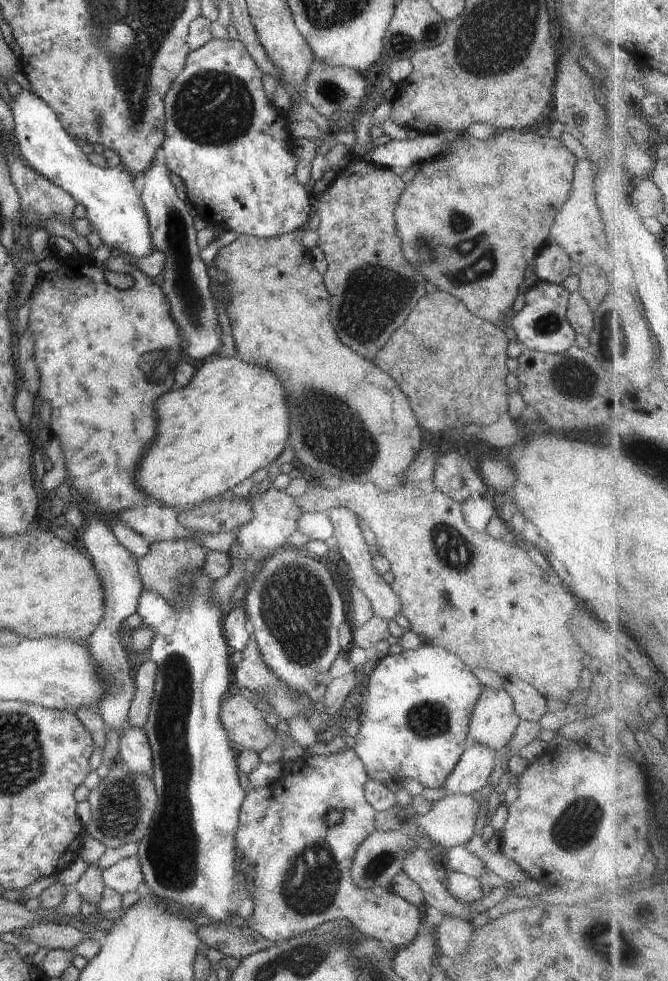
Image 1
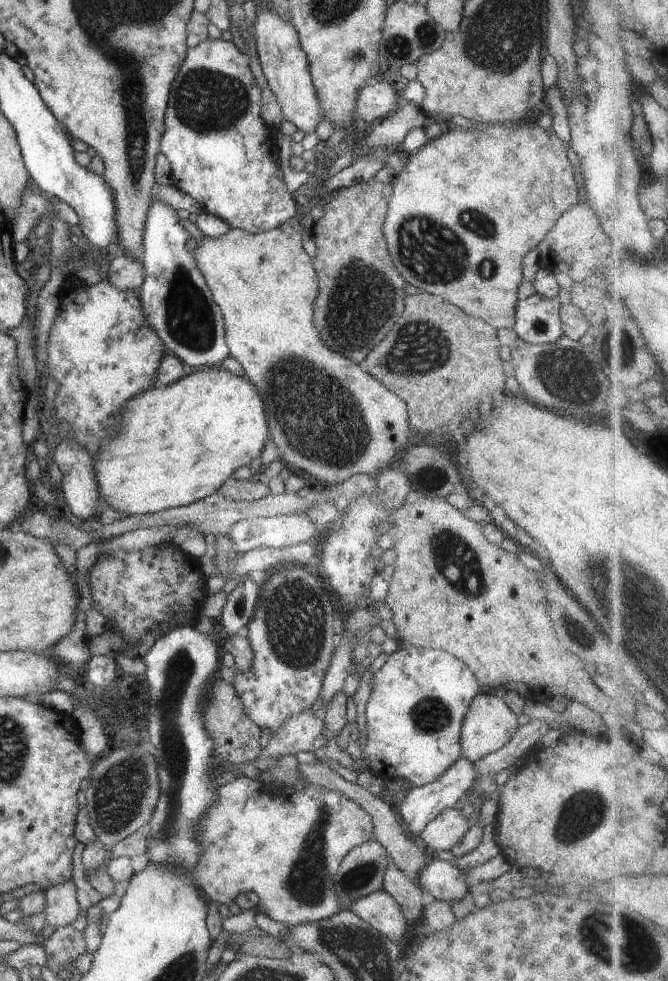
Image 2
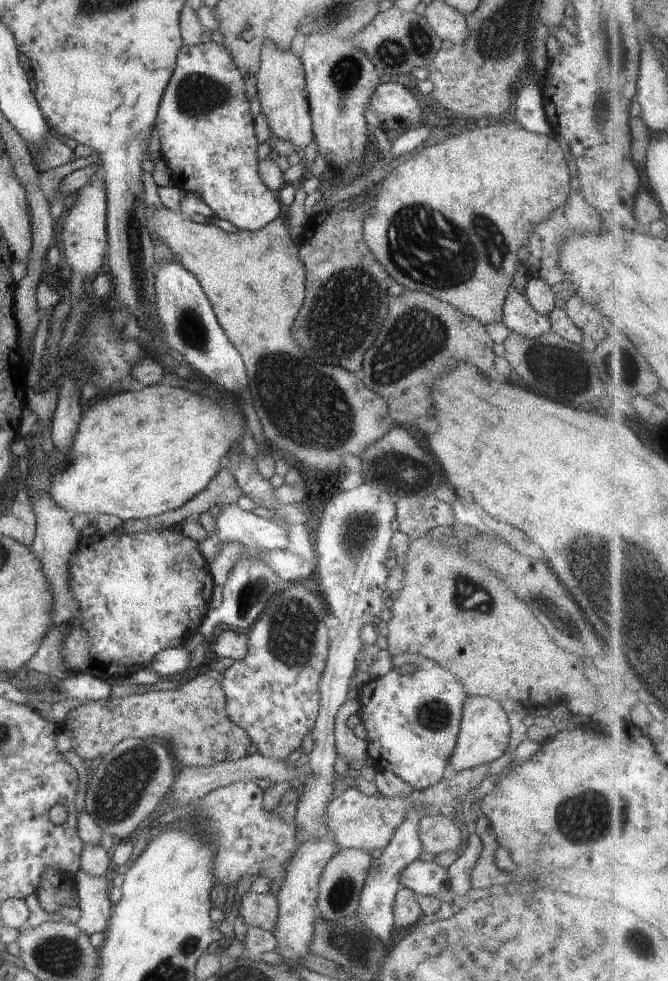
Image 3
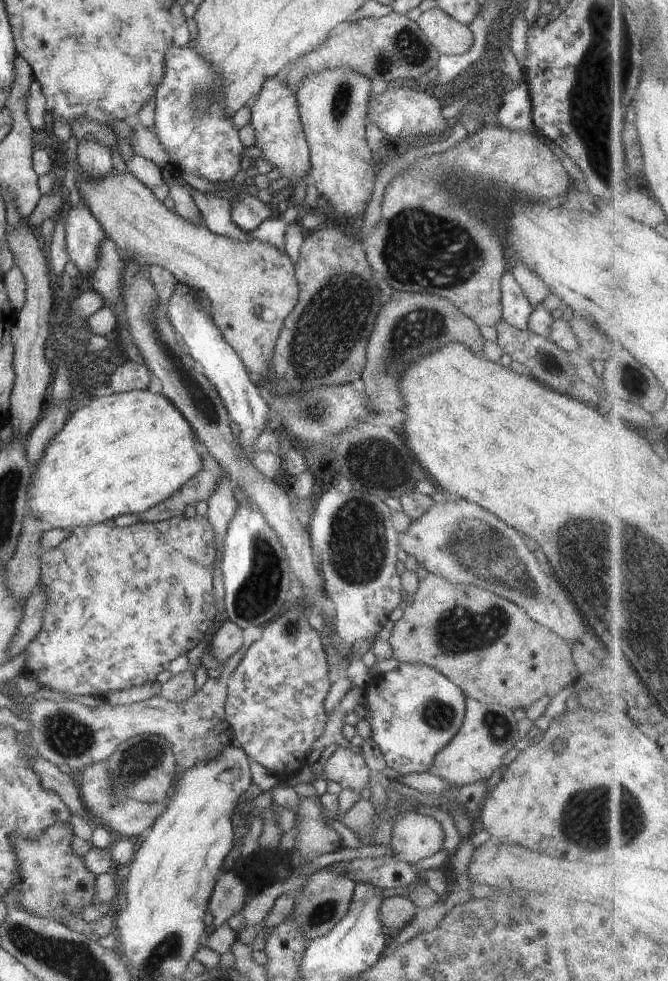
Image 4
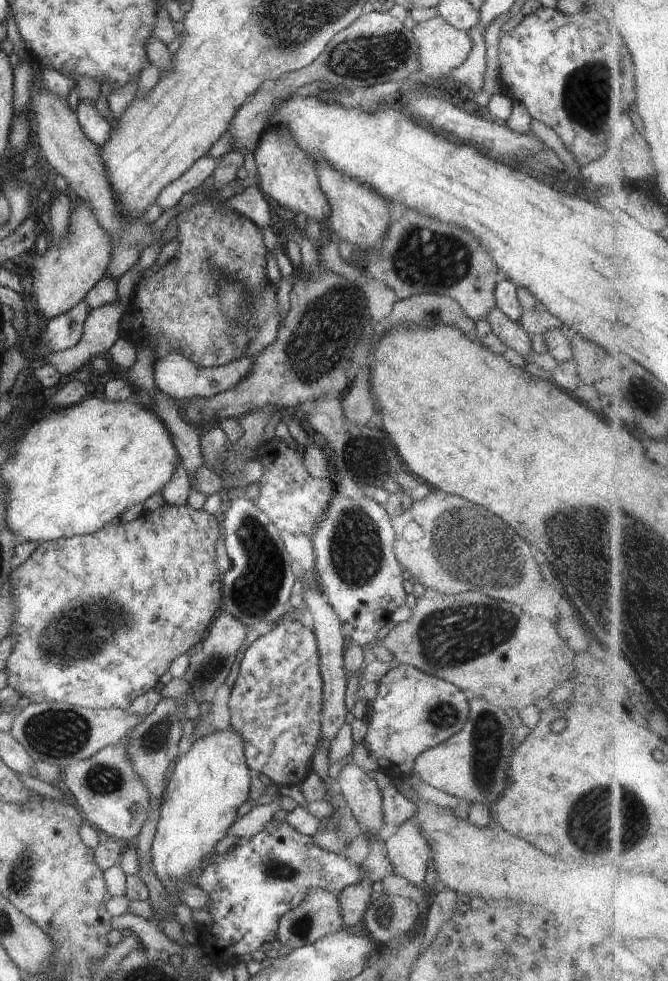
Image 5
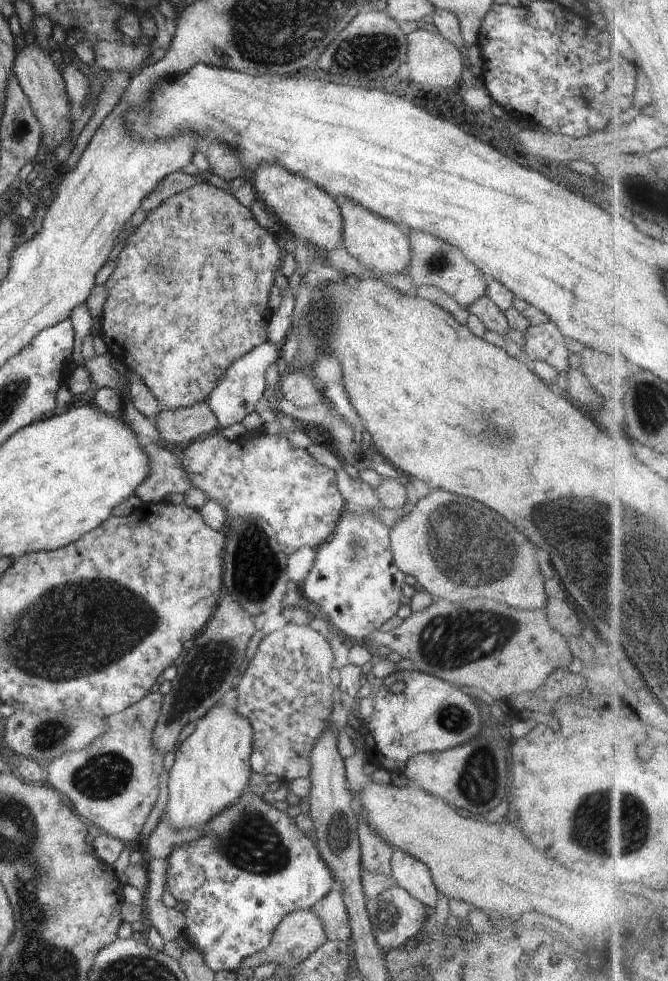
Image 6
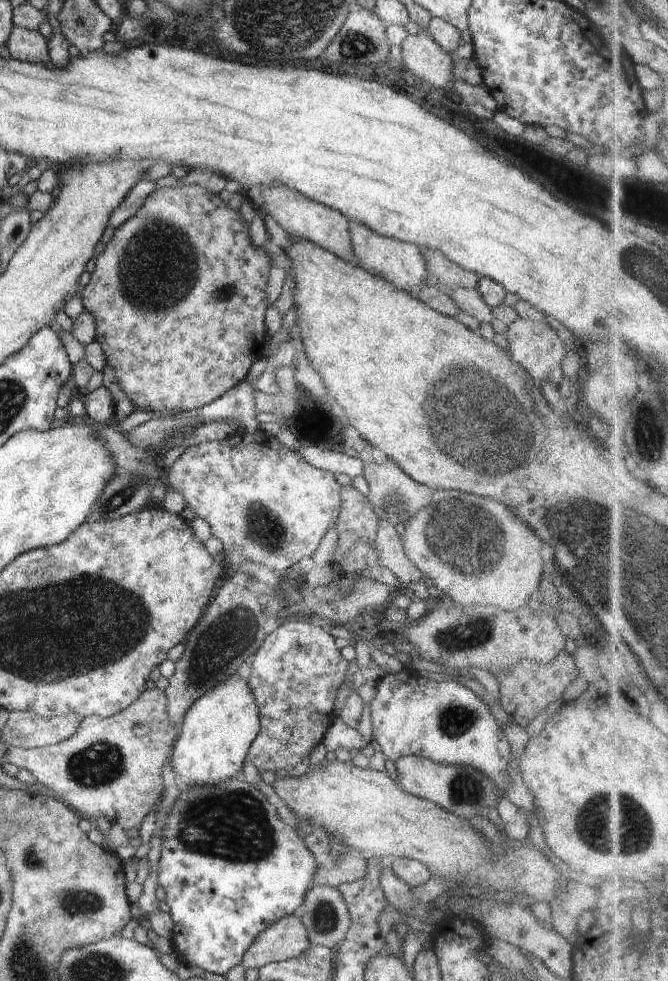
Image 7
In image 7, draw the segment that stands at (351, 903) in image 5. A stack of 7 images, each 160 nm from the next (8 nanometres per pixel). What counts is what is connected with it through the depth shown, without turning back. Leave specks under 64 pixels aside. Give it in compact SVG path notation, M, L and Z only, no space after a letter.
M314 886L304 895L303 906L298 912L299 919L305 924L308 940L312 945L335 949L346 936L351 925L347 904L337 888Z

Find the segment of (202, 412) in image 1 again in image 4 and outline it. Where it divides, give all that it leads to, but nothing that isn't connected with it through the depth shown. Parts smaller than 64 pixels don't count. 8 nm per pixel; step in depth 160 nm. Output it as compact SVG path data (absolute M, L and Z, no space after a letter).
M146 390L113 393L105 397L90 396L85 399L89 404L86 404L82 408L73 408L62 430L44 447L44 452L37 462L35 469L33 471L31 470L29 488L27 489L26 512L43 523L48 523L51 527L50 530L53 528L62 528L62 530L71 531L76 527L89 527L100 524L103 521L106 522L106 520L112 520L122 514L140 514L152 508L152 506L156 506L159 502L170 498L170 496L186 484L187 480L190 480L190 477L198 474L198 471L201 469L200 450L203 451L203 447L195 436L191 424L188 424L182 413L164 395L153 394Z

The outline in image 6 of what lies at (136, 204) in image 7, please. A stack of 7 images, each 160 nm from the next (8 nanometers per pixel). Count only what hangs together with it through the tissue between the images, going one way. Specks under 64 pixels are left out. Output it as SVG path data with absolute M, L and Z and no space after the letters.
M180 171L173 172L165 176L157 185L152 189L152 192L144 197L140 203L139 209L149 213L154 210L164 199L174 194L182 192L191 186L197 185L198 182L203 182L200 177L195 175L186 175Z

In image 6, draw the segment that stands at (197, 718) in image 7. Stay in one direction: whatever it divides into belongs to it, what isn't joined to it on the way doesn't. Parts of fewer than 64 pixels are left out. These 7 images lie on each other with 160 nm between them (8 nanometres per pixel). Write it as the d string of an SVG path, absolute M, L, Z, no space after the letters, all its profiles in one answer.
M216 705L195 722L192 734L174 752L174 764L169 771L169 801L164 815L167 816L173 829L200 828L207 820L211 820L235 802L248 786L252 771L249 763L252 745L252 725L244 716L239 715L236 709L228 708L226 705Z

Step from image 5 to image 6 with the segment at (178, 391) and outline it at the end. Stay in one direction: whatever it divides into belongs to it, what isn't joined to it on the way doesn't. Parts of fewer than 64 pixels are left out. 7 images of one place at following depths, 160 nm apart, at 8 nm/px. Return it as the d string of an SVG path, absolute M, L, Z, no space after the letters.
M268 340L246 353L242 358L233 362L219 383L212 389L208 398L208 408L217 416L217 422L222 428L232 426L235 422L241 422L246 414L254 411L254 406L263 397L265 389L265 372L278 357L281 357L280 346Z

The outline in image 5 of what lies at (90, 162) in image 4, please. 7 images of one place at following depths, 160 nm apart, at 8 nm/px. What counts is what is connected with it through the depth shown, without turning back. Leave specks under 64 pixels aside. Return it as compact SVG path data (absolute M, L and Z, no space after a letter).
M79 100L75 113L84 134L100 148L108 140L111 126L94 105L88 100Z

